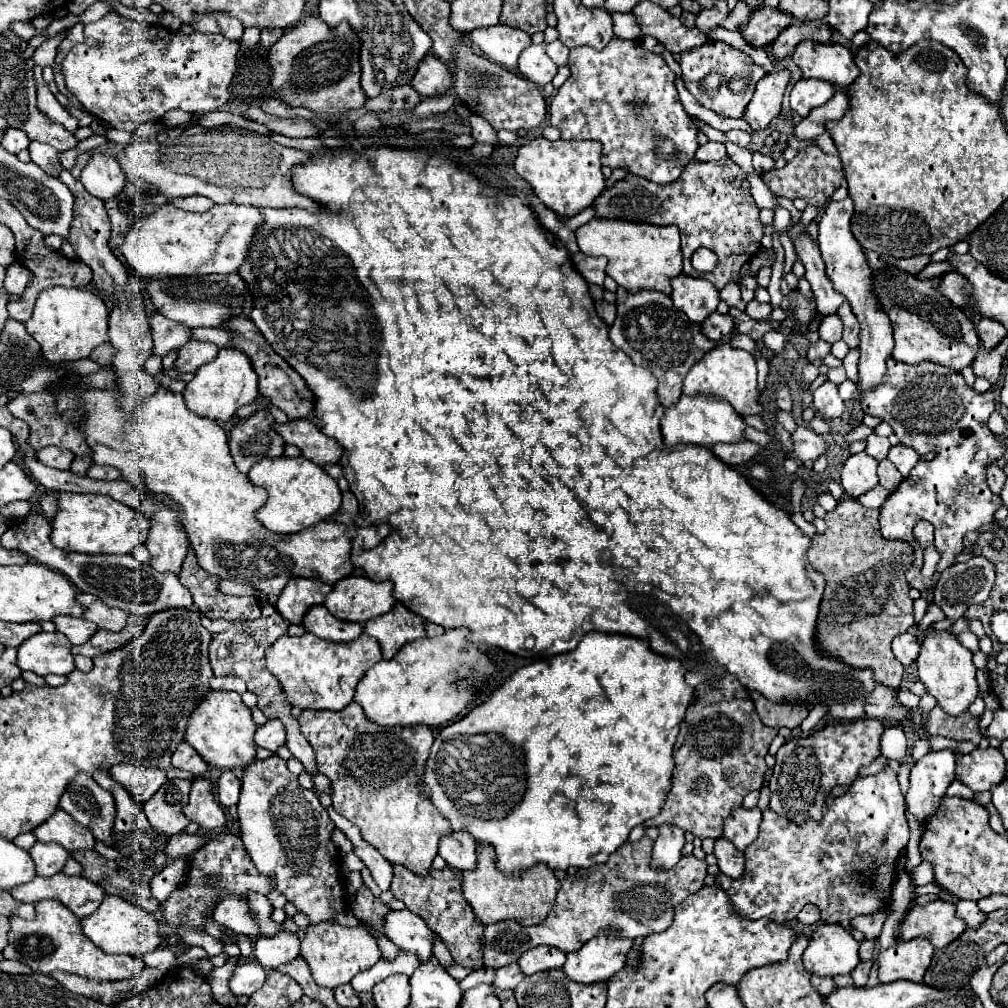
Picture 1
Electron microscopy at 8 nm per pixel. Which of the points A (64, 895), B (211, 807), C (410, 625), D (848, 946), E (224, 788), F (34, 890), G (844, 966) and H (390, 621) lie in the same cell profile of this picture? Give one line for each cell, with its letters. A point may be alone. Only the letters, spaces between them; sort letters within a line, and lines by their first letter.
A F
B
C H
D G
E

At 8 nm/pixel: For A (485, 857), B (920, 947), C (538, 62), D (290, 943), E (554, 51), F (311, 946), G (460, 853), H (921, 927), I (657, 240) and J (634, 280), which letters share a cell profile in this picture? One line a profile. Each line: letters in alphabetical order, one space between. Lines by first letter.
A
B
C
D
E
F
G
H
I J

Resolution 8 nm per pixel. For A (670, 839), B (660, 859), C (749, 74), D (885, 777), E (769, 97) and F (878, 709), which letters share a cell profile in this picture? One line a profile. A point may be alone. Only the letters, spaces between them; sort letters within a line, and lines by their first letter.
A B
C
D
E
F

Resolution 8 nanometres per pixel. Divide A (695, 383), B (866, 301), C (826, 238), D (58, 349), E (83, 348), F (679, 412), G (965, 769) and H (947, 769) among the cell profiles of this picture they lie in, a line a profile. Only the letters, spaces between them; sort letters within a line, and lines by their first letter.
A
B C
D E
F
G
H

